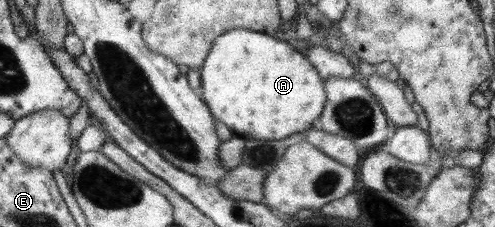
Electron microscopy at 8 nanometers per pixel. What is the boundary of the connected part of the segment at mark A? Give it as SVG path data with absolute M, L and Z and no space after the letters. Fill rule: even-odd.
M234 28L219 35L200 69L203 101L209 107L212 117L229 127L234 135L255 140L283 140L293 134L305 134L323 114L326 91L323 78L303 52L286 41L276 39L267 33Z

